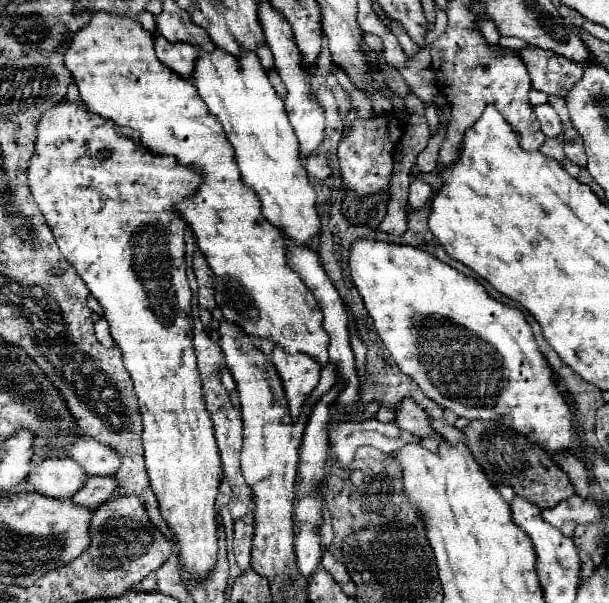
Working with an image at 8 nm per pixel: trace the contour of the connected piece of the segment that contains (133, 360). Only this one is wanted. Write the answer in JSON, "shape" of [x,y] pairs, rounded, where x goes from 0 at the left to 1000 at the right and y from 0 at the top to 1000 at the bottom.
{"shape":[[[103,167],[103,171],[90,174],[64,201],[64,211],[61,211],[61,247],[57,247],[57,257],[51,260],[51,270],[48,270],[48,280],[44,280],[44,294],[48,294],[51,320],[54,320],[64,347],[71,350],[77,373],[87,380],[90,400],[94,400],[103,426],[126,446],[130,459],[143,469],[149,489],[166,502],[166,509],[172,516],[172,529],[179,532],[179,542],[182,542],[182,559],[186,559],[189,572],[202,585],[202,602],[205,602],[205,612],[212,615],[212,622],[218,629],[222,655],[225,655],[225,665],[228,665],[228,685],[232,685],[232,695],[235,695],[235,741],[238,741],[241,784],[245,784],[245,794],[248,794],[248,808],[255,811],[255,824],[261,831],[264,854],[271,857],[271,864],[278,867],[278,874],[281,874],[281,881],[287,887],[297,940],[304,947],[323,954],[323,957],[337,957],[353,940],[353,927],[356,927],[353,828],[356,828],[356,814],[360,814],[360,798],[363,798],[366,778],[363,778],[360,745],[356,745],[356,735],[353,735],[353,725],[350,725],[350,701],[346,701],[346,692],[343,692],[343,685],[337,678],[330,625],[327,625],[327,615],[323,615],[320,582],[317,582],[314,479],[310,479],[307,456],[304,456],[304,446],[307,446],[307,439],[304,439],[304,400],[300,400],[304,367],[297,367],[294,357],[284,350],[284,340],[291,333],[310,327],[327,310],[330,294],[317,280],[294,274],[287,267],[287,260],[261,260],[261,257],[245,254],[228,237],[228,227],[222,224],[222,217],[199,214],[186,201],[172,201],[169,194],[143,184],[140,174],[120,174],[113,167]]]}

